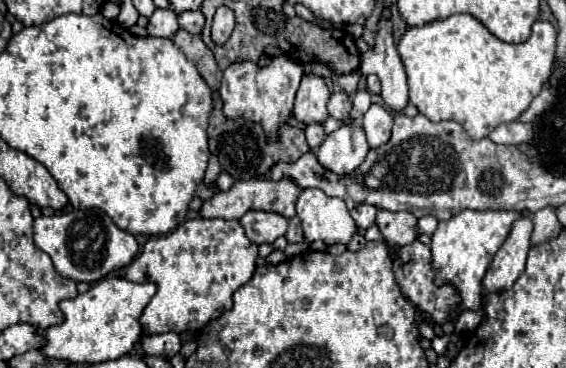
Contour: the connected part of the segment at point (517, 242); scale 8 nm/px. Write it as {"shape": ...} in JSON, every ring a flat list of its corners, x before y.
{"shape":[[523,215,515,221,507,241,495,253,483,281,481,281,481,295,501,293,513,287,517,277,523,273,525,259,529,253,529,237,533,231,533,221,529,215]]}

